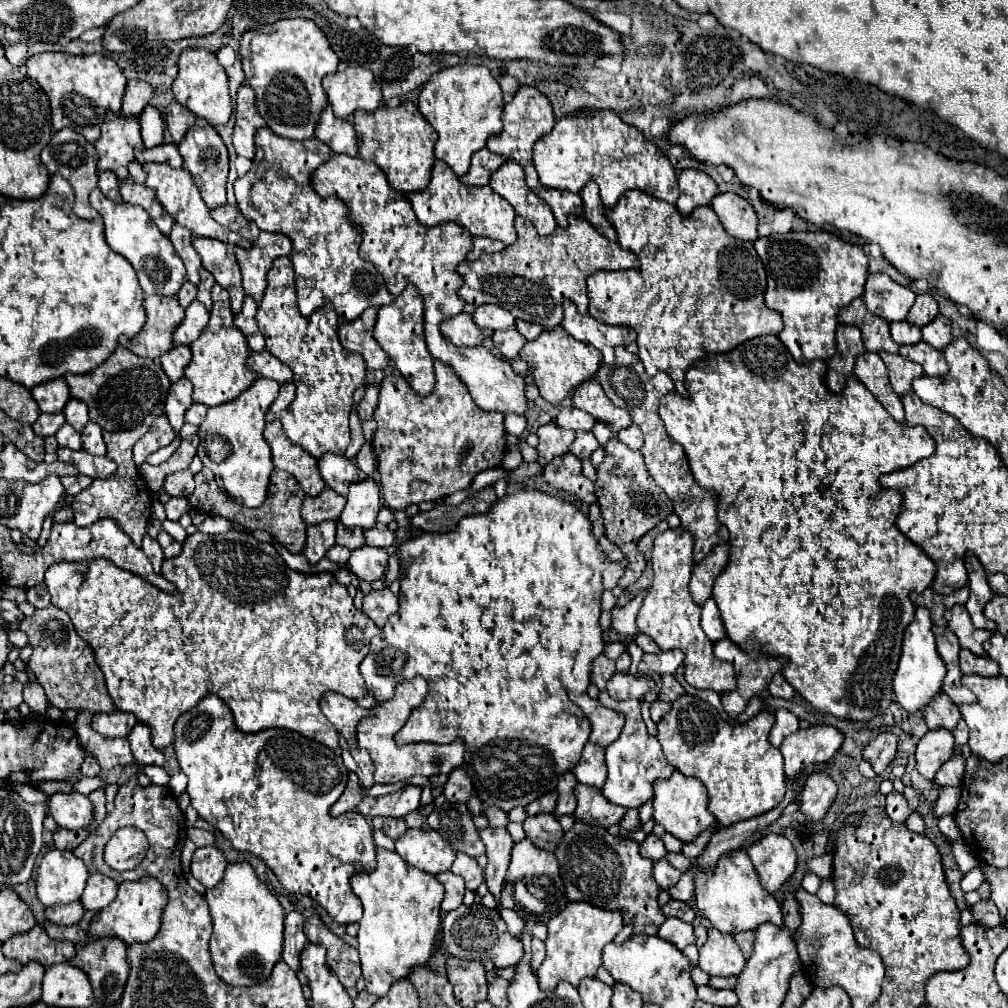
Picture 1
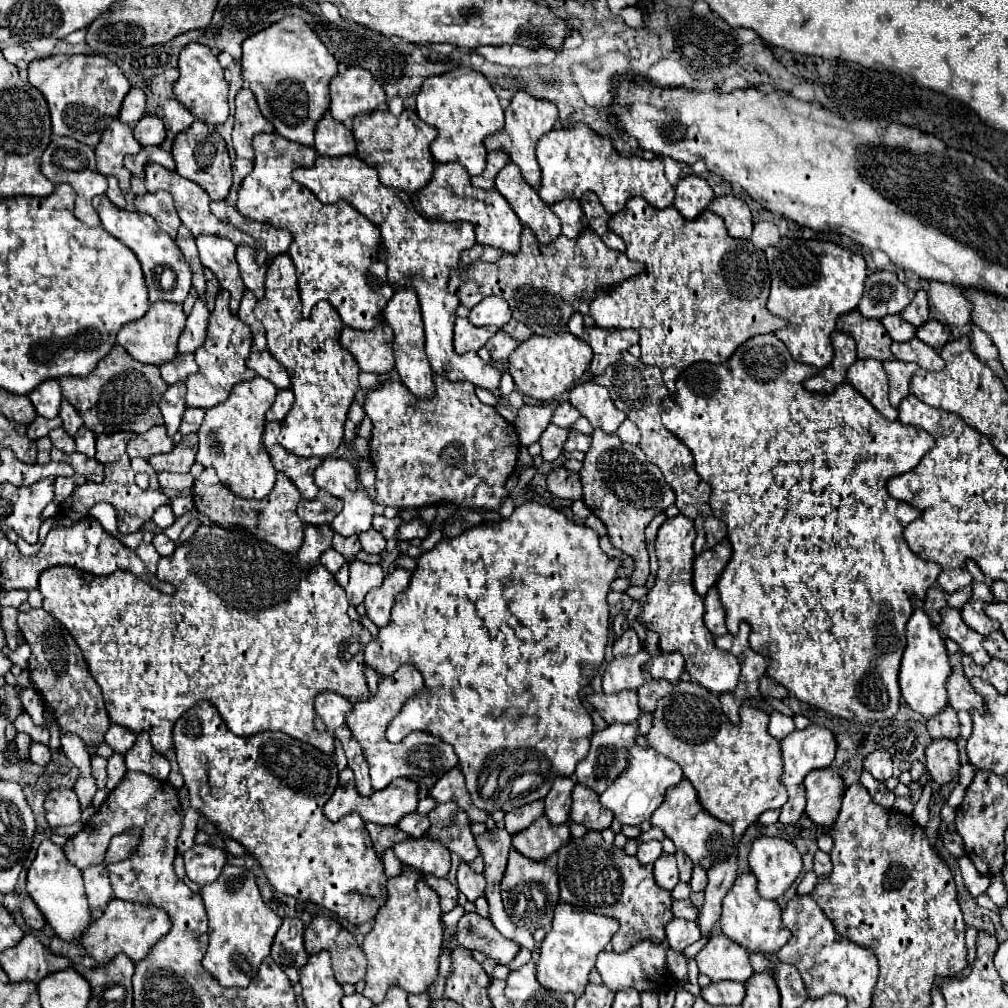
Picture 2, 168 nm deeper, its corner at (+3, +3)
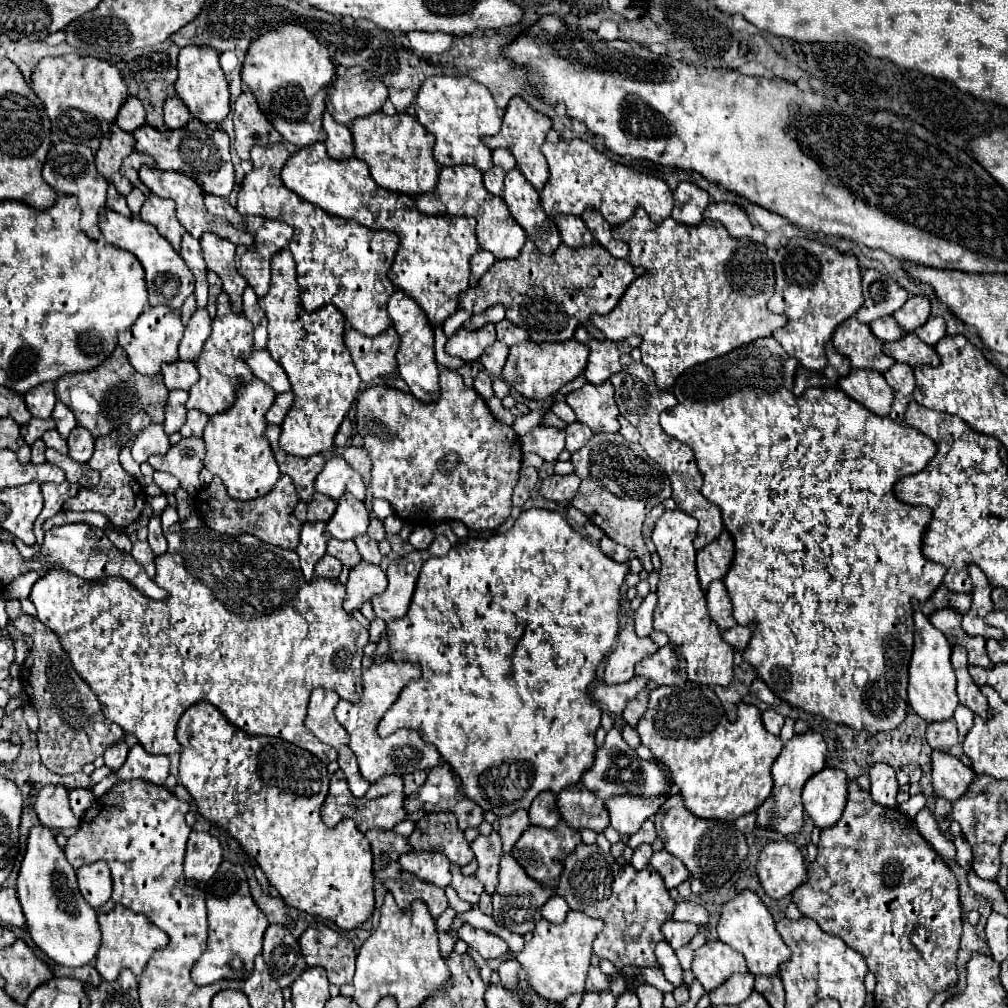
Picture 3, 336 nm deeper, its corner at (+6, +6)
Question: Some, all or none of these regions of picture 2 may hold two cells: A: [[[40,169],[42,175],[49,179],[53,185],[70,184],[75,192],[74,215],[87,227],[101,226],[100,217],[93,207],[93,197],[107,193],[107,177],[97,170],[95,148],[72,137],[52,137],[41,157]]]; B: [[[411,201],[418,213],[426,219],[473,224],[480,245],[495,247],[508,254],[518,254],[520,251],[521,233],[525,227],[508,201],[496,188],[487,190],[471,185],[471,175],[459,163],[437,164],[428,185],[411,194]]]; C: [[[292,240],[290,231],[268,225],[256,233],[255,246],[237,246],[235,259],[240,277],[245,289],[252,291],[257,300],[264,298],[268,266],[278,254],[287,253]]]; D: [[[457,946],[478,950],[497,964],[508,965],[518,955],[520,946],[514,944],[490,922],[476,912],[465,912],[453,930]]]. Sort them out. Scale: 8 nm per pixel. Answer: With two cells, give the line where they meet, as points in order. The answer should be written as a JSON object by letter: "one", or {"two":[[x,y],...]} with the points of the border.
{"A":"one","B":"one","C":"one","D":"one"}

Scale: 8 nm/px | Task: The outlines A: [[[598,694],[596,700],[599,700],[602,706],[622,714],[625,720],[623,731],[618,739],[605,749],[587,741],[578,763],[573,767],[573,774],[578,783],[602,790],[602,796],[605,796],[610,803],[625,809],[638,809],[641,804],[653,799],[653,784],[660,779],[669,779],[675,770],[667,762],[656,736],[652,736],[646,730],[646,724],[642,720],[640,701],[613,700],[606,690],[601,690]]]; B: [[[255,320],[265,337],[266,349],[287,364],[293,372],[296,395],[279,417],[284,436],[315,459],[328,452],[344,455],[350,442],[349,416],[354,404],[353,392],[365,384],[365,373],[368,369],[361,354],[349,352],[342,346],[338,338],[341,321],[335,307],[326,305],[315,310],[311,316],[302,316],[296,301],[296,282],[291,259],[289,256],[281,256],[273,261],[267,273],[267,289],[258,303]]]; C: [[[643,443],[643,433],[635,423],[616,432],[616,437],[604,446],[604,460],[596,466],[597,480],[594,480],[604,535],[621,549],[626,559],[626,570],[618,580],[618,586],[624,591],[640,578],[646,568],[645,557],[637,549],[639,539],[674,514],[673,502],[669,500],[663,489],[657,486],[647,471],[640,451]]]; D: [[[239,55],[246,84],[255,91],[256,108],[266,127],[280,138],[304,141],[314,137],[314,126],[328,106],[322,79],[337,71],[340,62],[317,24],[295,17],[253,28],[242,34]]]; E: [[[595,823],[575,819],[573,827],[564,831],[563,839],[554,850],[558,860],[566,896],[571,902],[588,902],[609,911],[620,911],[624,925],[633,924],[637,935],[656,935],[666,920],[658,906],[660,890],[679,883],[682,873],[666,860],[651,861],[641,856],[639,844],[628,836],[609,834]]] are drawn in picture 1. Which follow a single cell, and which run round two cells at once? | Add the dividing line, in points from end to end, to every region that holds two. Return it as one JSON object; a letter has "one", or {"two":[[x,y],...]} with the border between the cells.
{"A":{"two":[[604,749],[606,775],[600,788]]},"B":"one","C":{"two":[[616,437],[628,447],[639,451]]},"D":"one","E":{"two":[[654,861],[651,868],[652,878],[662,889]]}}

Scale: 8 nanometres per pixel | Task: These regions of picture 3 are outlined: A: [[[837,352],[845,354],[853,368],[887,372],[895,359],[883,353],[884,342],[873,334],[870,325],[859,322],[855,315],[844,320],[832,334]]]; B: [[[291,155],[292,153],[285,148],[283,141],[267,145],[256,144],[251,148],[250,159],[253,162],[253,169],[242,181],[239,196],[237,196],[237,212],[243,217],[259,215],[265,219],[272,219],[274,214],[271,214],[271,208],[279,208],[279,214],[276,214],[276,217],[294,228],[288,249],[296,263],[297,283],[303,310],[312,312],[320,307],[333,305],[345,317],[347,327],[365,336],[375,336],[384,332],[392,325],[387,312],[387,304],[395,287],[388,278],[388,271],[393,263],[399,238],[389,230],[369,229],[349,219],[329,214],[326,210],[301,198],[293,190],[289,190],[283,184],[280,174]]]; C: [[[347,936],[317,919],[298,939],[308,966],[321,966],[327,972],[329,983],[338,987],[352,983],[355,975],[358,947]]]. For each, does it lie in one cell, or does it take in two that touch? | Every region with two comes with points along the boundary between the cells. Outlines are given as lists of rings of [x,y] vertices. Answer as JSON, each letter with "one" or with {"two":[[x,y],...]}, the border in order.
{"A":"one","B":"one","C":"one"}

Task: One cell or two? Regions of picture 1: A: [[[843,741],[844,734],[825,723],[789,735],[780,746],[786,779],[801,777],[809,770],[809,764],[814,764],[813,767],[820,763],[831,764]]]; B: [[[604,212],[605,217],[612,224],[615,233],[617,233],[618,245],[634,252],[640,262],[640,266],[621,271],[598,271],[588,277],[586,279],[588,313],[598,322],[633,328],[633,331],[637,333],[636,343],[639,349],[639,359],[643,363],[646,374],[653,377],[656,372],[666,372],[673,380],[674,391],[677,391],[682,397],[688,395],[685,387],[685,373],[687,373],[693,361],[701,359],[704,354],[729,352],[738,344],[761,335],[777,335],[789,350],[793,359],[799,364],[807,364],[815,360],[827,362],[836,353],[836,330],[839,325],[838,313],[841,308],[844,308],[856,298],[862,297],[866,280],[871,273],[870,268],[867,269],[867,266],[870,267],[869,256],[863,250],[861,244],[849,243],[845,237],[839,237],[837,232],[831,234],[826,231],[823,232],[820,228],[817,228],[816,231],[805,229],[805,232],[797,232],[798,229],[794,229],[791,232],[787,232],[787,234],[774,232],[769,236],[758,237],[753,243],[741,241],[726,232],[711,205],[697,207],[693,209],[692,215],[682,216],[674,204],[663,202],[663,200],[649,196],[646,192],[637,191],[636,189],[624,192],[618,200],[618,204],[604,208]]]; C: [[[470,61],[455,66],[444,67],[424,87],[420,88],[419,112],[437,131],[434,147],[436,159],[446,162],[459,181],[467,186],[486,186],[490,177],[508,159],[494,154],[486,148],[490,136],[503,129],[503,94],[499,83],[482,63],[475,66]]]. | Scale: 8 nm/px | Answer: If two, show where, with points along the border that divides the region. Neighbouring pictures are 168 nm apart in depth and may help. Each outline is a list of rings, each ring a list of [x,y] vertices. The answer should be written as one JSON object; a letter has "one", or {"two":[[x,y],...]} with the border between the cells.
{"A":"one","B":{"two":[[753,243],[765,271],[763,301],[780,315],[782,321],[782,328],[775,334]]},"C":{"two":[[485,147],[478,149],[471,156],[468,169],[459,177]]}}

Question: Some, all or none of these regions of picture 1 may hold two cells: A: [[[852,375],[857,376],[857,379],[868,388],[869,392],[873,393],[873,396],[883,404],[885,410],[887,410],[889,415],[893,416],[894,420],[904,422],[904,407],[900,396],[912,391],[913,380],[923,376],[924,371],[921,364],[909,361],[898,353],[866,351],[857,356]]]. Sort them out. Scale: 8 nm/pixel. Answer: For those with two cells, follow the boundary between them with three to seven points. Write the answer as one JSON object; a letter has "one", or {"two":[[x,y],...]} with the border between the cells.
{"A":{"two":[[878,353],[888,372],[892,390],[899,397]]}}

